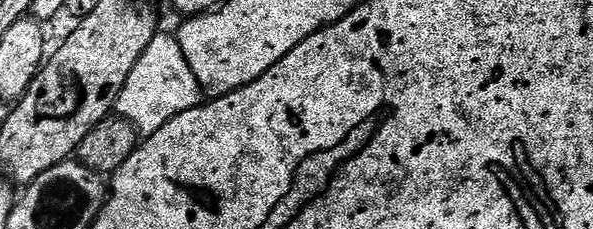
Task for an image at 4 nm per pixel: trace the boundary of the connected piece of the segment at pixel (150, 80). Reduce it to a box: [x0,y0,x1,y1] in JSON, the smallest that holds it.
[114,33,193,138]

